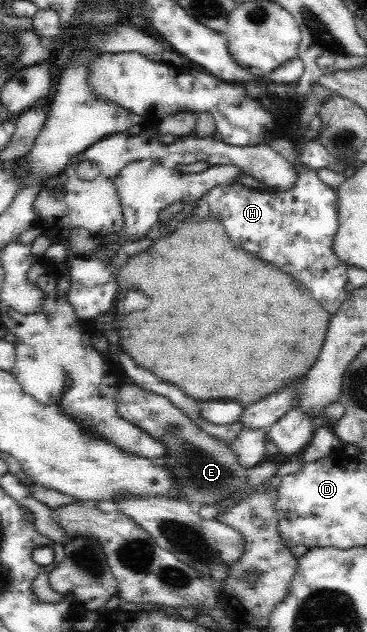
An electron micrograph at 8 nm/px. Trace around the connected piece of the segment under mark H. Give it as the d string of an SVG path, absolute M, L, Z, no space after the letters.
M296 168L298 180L294 187L286 191L272 193L260 193L259 190L250 191L244 185L238 187L213 187L202 198L201 204L194 208L194 214L198 218L218 218L230 240L240 249L254 254L256 258L262 258L266 262L272 262L278 269L292 275L302 283L312 297L330 314L341 306L341 303L349 296L345 283L347 265L334 253L334 235L338 233L338 192L335 188L321 182L316 176L316 170Z

